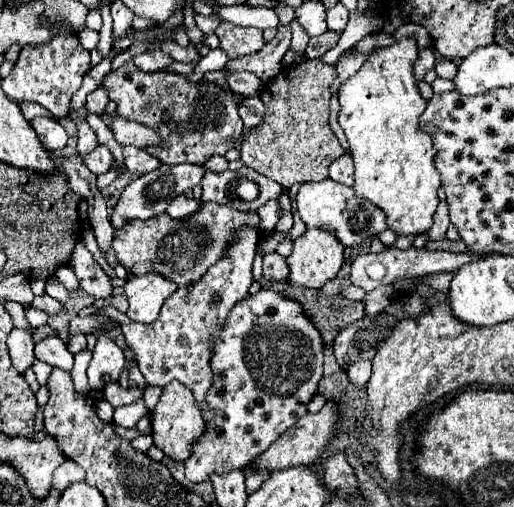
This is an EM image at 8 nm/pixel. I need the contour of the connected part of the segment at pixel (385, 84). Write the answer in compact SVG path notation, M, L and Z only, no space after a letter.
M414 36L394 42L392 46L378 48L368 54L364 66L348 78L340 90L340 126L346 132L350 142L350 156L354 158L356 166L356 184L354 190L358 196L374 202L378 208L384 210L388 228L396 230L398 234L422 234L432 226L432 214L438 206L438 188L440 188L440 174L434 166L436 150L432 146L432 138L420 128L420 116L426 108L426 100L418 90L418 80L414 76L414 64L418 60L418 44Z

